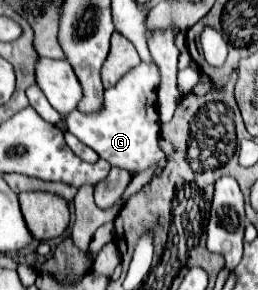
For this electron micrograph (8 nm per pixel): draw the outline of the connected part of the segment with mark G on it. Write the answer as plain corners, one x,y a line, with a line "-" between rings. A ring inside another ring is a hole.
141,62
133,72
125,74
113,88
105,90
103,106
99,110
83,114
75,108
65,114
63,120
67,124
67,130
77,136
85,146
93,148
111,166
141,172
153,162
163,160
163,152
159,148
161,120
157,110
157,88
157,66

